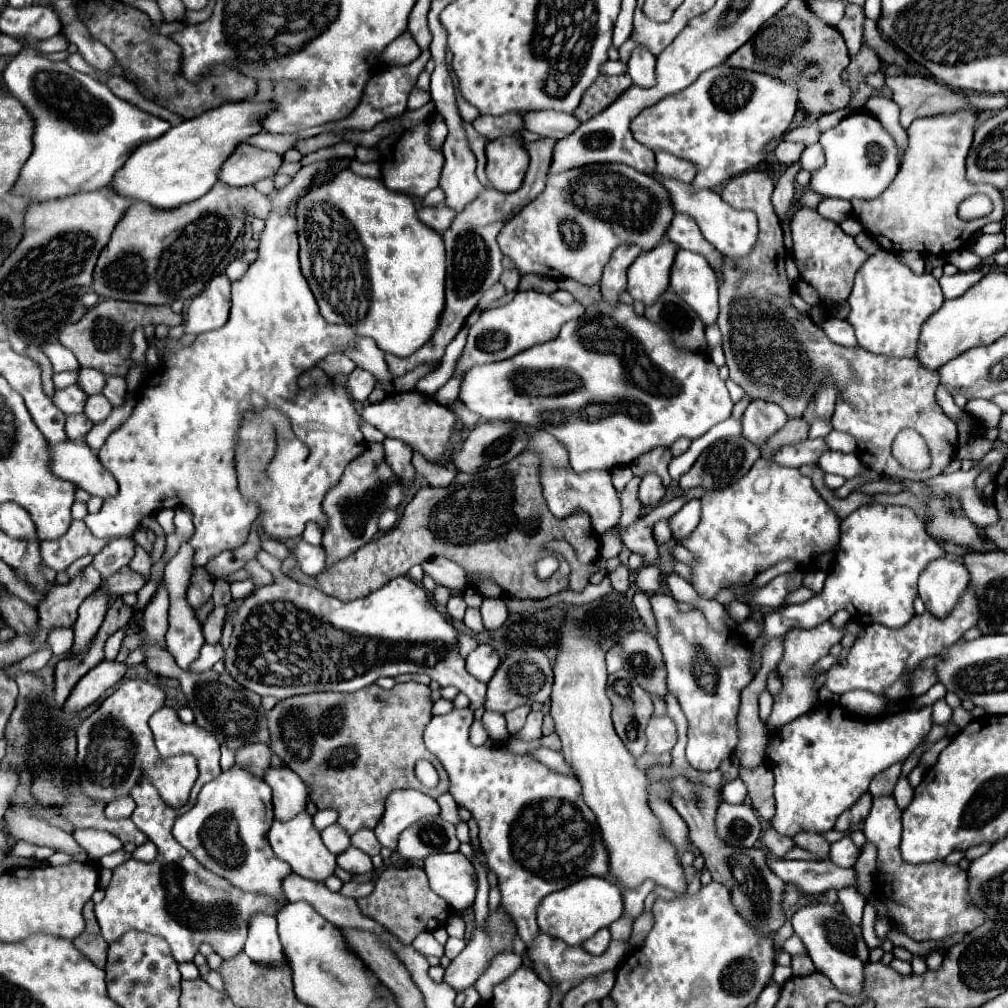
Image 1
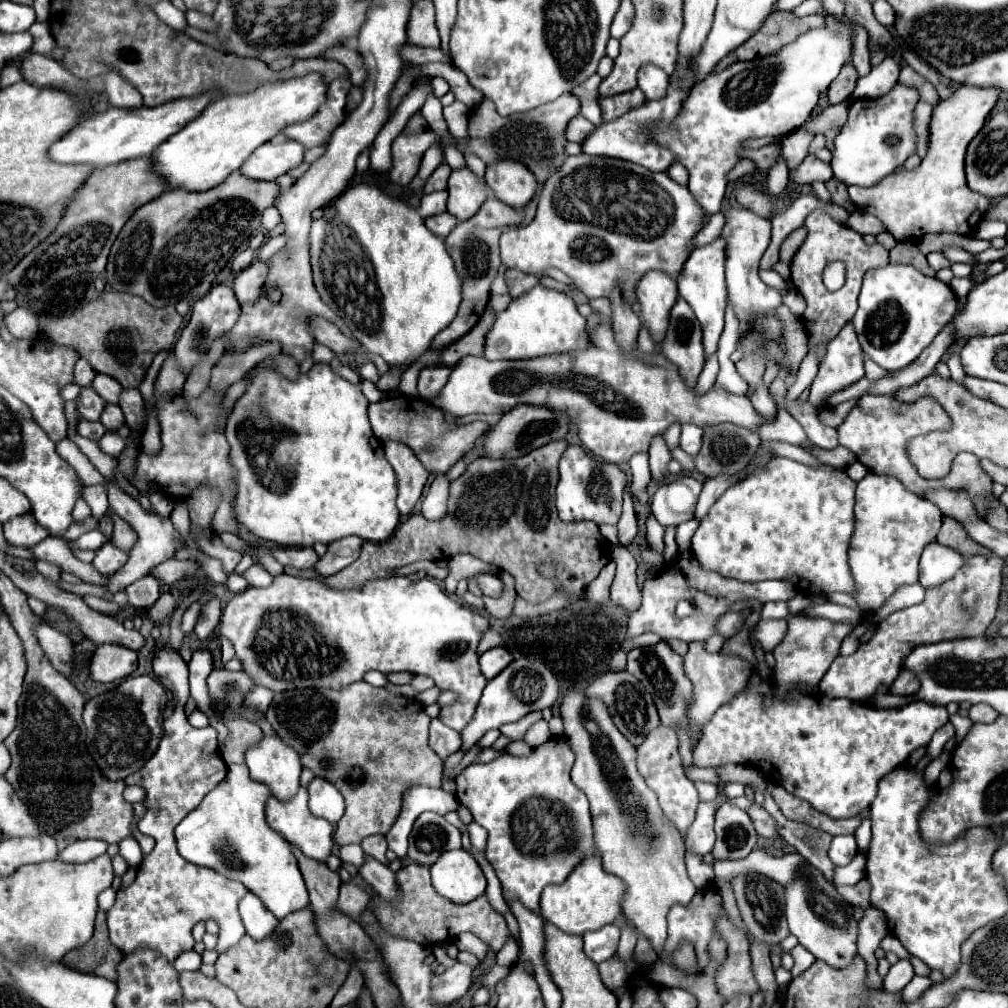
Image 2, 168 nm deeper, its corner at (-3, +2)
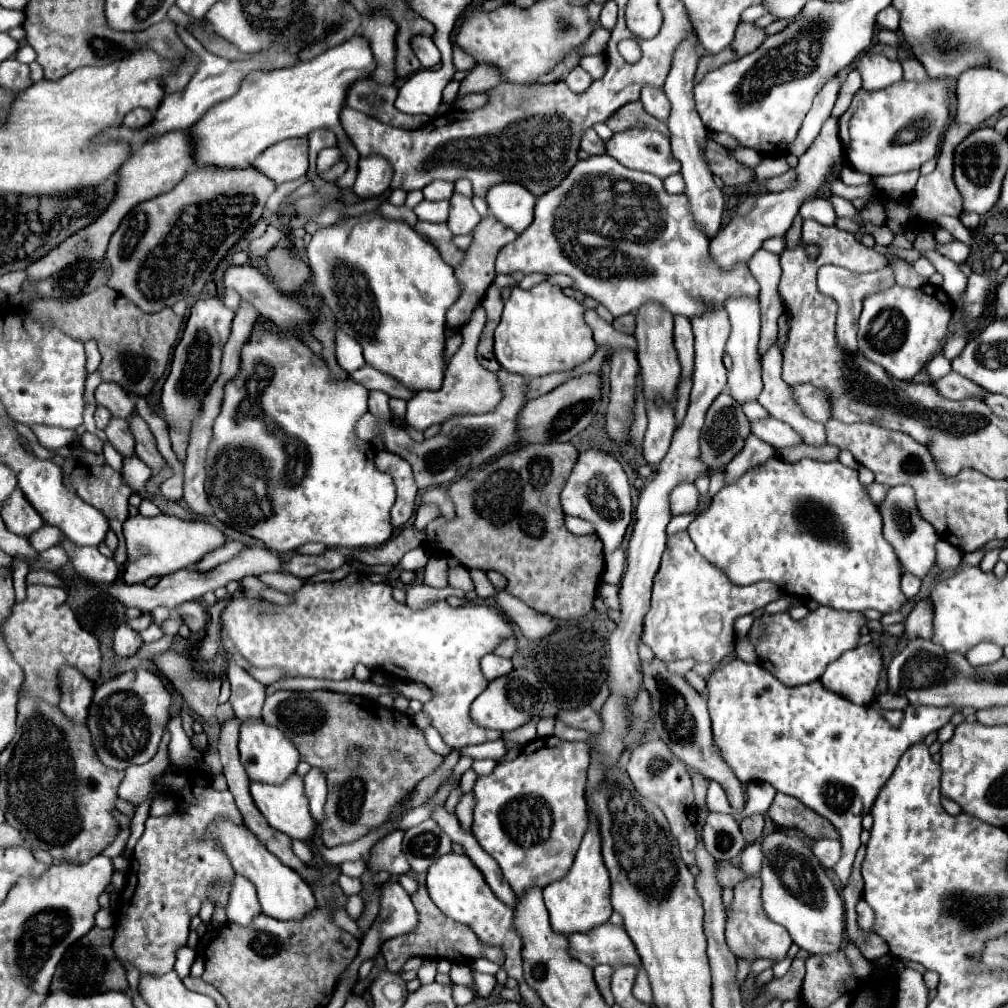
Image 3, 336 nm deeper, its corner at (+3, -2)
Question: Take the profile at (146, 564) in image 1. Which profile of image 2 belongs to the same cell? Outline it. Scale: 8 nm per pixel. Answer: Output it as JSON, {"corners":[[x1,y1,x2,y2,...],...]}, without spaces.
{"corners":[[108,509,106,511,108,515,110,515,110,519,114,521,114,535,112,535,112,543,118,547,118,549,122,549,122,551,130,551,132,547,134,547,134,543,136,543,136,533,134,533,134,529,130,529,130,525,126,523,126,521,122,521,112,509]]}

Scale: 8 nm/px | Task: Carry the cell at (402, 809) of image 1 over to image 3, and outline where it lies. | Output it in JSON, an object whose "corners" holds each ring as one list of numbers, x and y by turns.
{"corners":[[398,829,386,835,380,843,372,847,372,869,388,871,390,875,400,875,410,869,404,853,402,853,402,837,404,831]]}

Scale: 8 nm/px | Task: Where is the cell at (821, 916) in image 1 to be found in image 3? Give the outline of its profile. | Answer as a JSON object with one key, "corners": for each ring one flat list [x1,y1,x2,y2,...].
{"corners":[[776,831,762,841,762,903,766,915,782,925,792,941,810,955,832,955,840,951,846,927,844,901,814,853,798,839]]}

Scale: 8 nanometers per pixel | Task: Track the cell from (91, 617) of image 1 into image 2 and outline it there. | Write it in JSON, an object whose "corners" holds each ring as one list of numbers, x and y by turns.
{"corners":[[110,485,106,487,108,489,108,501,110,501,110,509,114,509,126,523,130,523,130,527,138,533,138,541,136,545,128,551,130,559,128,563,116,571,112,577,110,577,110,585,106,587,110,593,116,593,118,589,124,589,128,587,130,583,150,575,154,571,154,567,158,567,162,561,168,561,168,559,174,559,174,555,186,547,186,537,178,533,178,529,172,525,170,517,162,517,162,515,156,515,152,511,144,511,140,507,140,503,136,499,132,499,128,493,124,493,122,489]]}

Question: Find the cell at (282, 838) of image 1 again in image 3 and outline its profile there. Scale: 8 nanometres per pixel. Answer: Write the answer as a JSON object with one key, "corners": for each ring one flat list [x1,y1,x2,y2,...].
{"corners":[[296,773,292,777,288,777,288,781,284,781,284,785,264,785,264,783,250,783,250,793,252,799,256,803,256,807,260,809,260,813,266,817,268,825,274,827,280,833,286,833,290,839,294,841,302,841,302,843,312,843,316,839,316,821,310,815,308,809,308,799,304,795,304,785,302,785,302,777,298,777]]}

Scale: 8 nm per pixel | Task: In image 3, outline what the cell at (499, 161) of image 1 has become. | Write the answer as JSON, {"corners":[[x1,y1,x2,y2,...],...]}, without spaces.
{"corners":[[504,181,488,189,486,201,490,213,516,233,522,233,532,223,536,197,516,181]]}

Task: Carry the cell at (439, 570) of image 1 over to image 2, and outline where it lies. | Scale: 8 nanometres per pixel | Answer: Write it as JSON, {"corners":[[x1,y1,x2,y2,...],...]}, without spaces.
{"corners":[[480,573,480,575,476,575,476,581,478,581,482,593,488,595,488,597,500,597,502,591,504,591,504,585,502,585,502,581,500,581,498,575]]}

